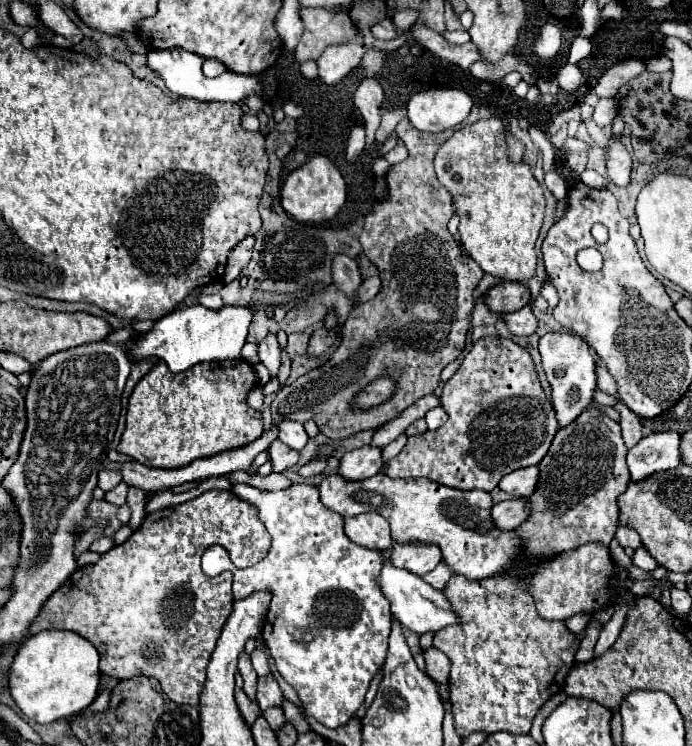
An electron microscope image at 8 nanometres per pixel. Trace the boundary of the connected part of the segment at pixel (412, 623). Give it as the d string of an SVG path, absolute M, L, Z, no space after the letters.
M386 562L376 578L382 594L388 598L390 606L392 606L392 614L394 618L408 630L416 632L416 634L424 634L424 632L438 632L444 626L456 624L456 614L452 612L452 606L446 602L444 594L436 588L432 588L430 584L426 584L420 576L410 574L408 570L396 568L394 564Z

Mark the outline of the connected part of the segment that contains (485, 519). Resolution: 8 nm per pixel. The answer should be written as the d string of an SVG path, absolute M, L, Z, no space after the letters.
M378 472L374 478L366 480L346 480L340 474L324 476L318 486L320 500L342 516L358 516L366 512L378 512L390 522L392 538L396 542L422 540L434 542L442 550L444 562L454 574L464 574L470 580L480 580L506 570L508 564L518 558L518 538L510 530L502 534L490 524L492 498L484 490L456 490L436 484L428 478L408 478L396 480Z

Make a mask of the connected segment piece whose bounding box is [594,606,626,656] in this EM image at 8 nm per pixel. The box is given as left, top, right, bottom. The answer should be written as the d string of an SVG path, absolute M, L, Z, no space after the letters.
M620 606L614 610L614 616L612 620L602 628L600 632L600 638L598 638L598 644L594 648L594 656L602 656L618 638L620 634L620 628L622 628L622 622L624 622L624 614L626 614L626 606Z

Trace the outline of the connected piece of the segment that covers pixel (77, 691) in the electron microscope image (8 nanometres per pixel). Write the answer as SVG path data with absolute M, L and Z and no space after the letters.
M46 630L30 636L16 652L10 668L10 692L20 710L40 722L50 724L88 708L100 684L100 654L92 642L76 632Z

